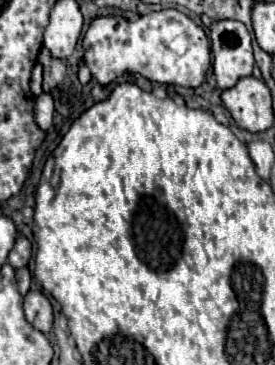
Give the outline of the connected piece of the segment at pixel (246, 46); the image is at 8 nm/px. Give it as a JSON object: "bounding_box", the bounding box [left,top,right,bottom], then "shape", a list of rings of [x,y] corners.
{"bounding_box":[210,20,254,88],"shape":[[[216,20],[210,26],[212,42],[212,70],[218,88],[232,88],[242,76],[250,76],[254,68],[252,40],[242,22]]]}

